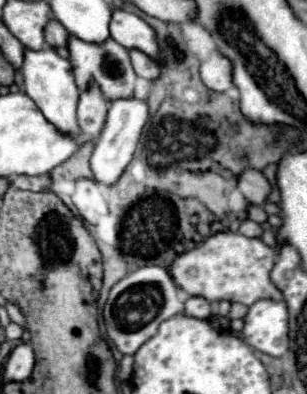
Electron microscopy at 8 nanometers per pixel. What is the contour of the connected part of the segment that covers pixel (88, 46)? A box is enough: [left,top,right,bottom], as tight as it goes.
[67,35,137,103]

